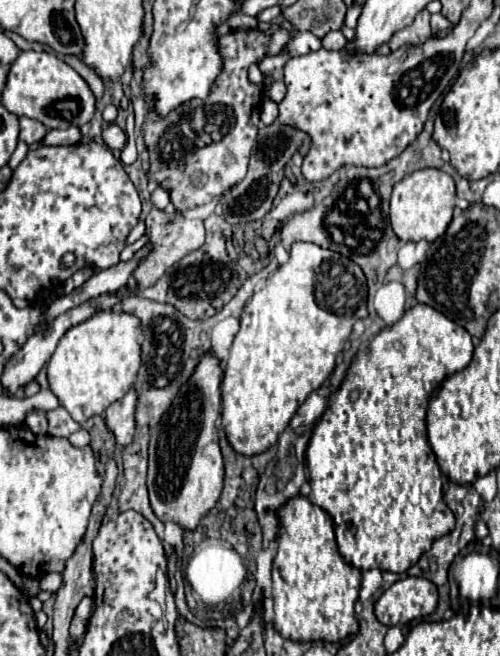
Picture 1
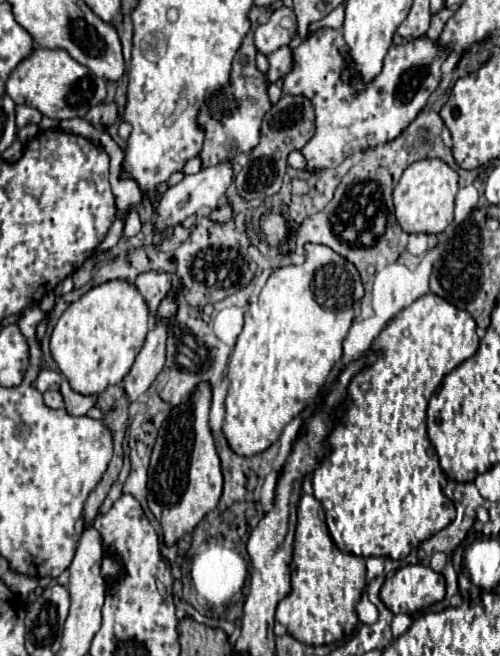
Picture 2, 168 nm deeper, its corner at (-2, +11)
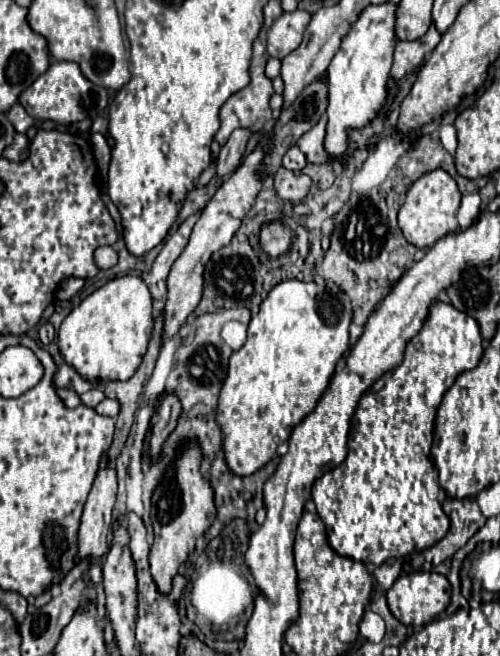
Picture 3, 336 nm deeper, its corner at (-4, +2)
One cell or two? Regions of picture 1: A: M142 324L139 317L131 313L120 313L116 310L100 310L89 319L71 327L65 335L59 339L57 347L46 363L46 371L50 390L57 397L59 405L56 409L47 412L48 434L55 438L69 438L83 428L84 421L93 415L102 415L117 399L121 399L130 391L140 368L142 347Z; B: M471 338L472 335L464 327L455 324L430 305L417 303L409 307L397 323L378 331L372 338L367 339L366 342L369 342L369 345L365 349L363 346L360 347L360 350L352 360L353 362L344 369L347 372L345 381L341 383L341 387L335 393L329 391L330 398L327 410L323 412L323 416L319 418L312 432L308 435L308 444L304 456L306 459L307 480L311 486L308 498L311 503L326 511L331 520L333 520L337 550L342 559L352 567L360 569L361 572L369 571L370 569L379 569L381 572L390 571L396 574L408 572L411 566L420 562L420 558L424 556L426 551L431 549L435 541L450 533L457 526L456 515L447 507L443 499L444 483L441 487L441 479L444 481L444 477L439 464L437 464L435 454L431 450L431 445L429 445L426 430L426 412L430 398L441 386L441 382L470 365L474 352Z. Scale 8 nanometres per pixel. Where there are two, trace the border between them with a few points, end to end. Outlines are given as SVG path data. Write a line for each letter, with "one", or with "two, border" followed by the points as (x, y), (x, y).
A: two, border (59, 404), (75, 421), (82, 425)
B: one

